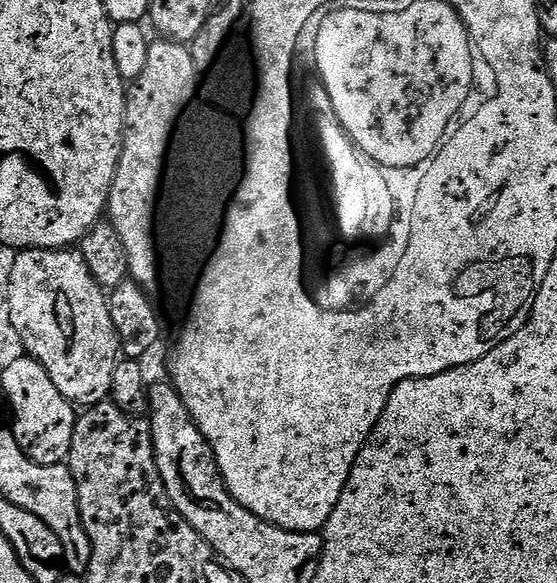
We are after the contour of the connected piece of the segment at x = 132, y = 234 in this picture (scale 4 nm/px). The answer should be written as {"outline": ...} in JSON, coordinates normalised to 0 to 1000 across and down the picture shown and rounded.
{"outline":[[[287,63],[282,69],[269,72],[262,111],[255,125],[235,137],[226,156],[219,262],[190,357],[192,381],[212,393],[212,407],[219,407],[219,420],[226,425],[230,470],[260,496],[278,494],[284,485],[284,343],[302,247],[309,244],[316,213],[355,161],[355,123],[343,86],[305,67]]]}

